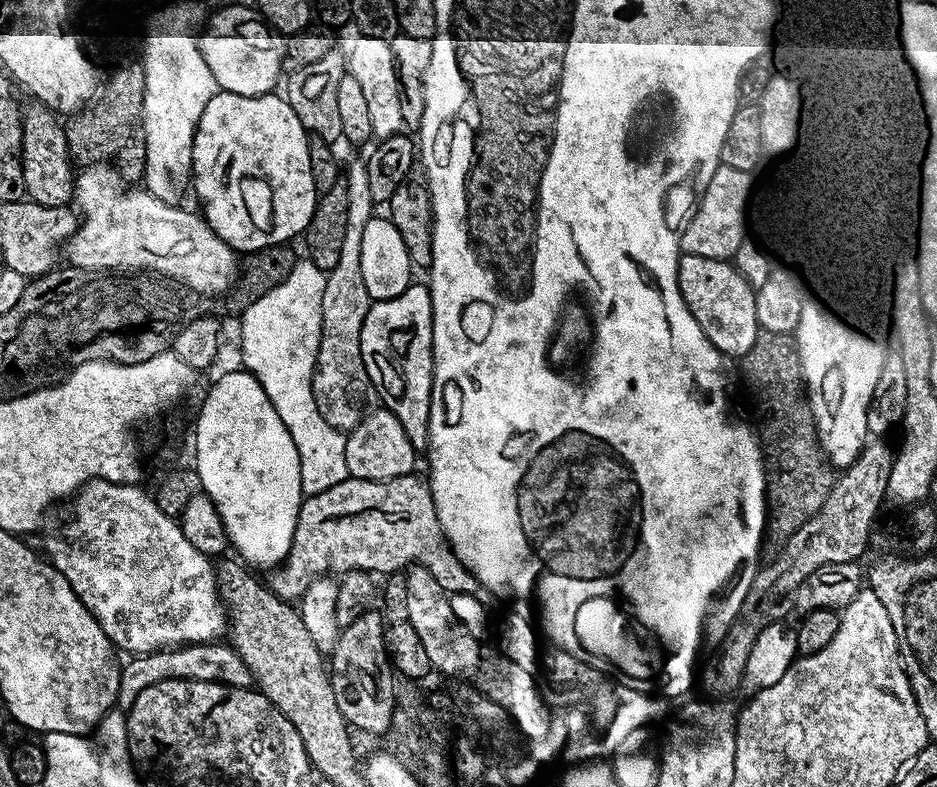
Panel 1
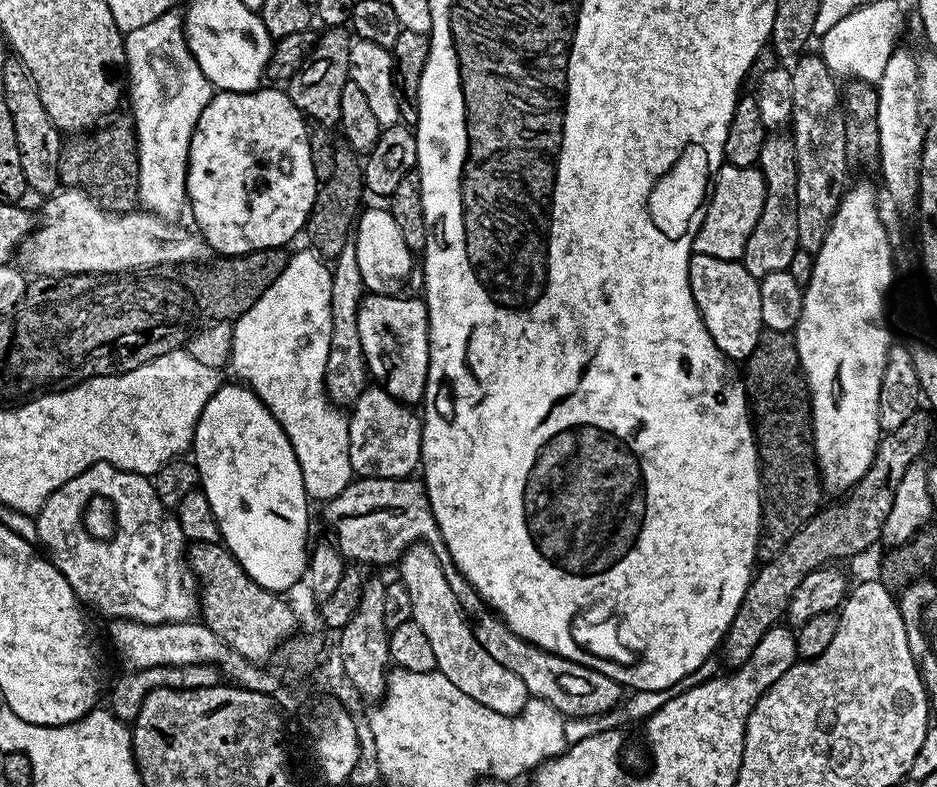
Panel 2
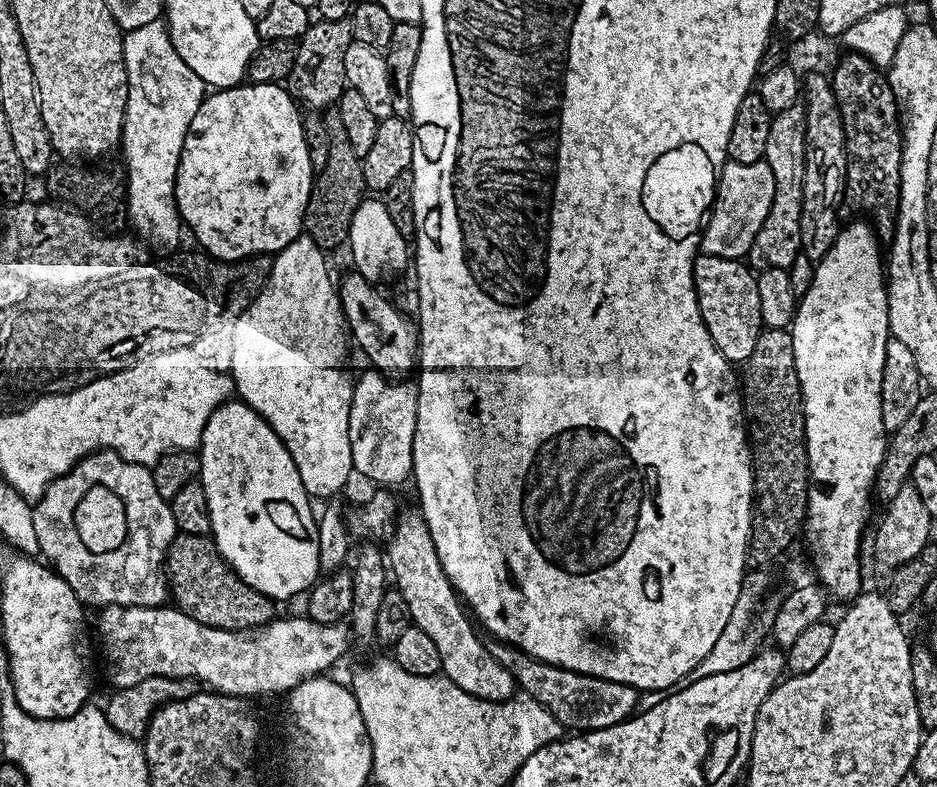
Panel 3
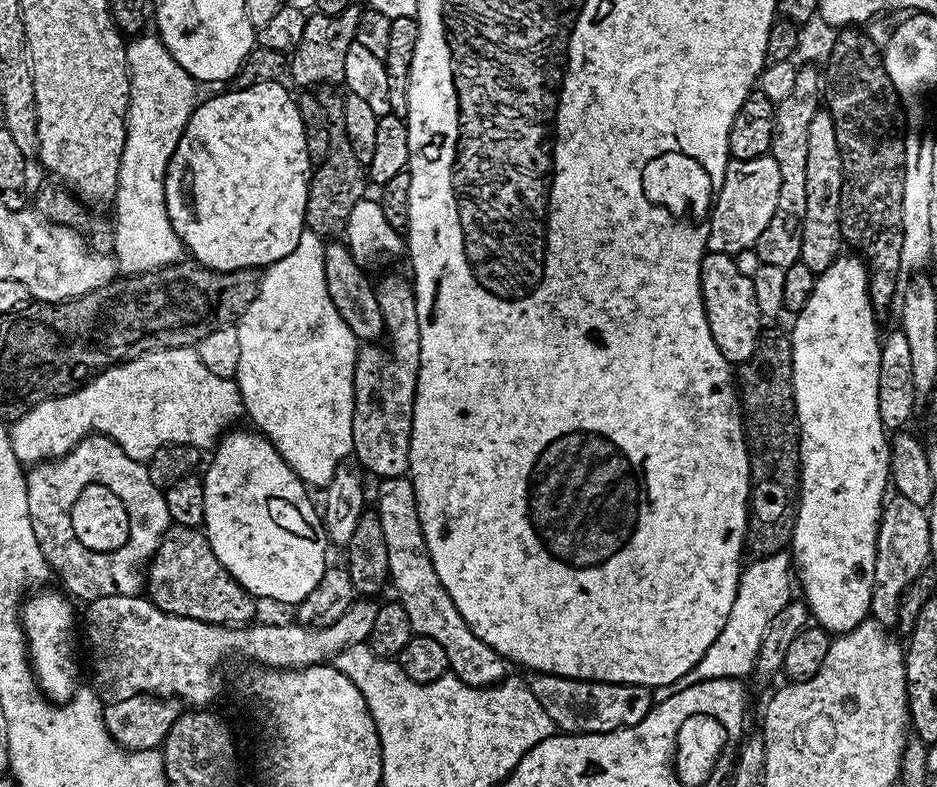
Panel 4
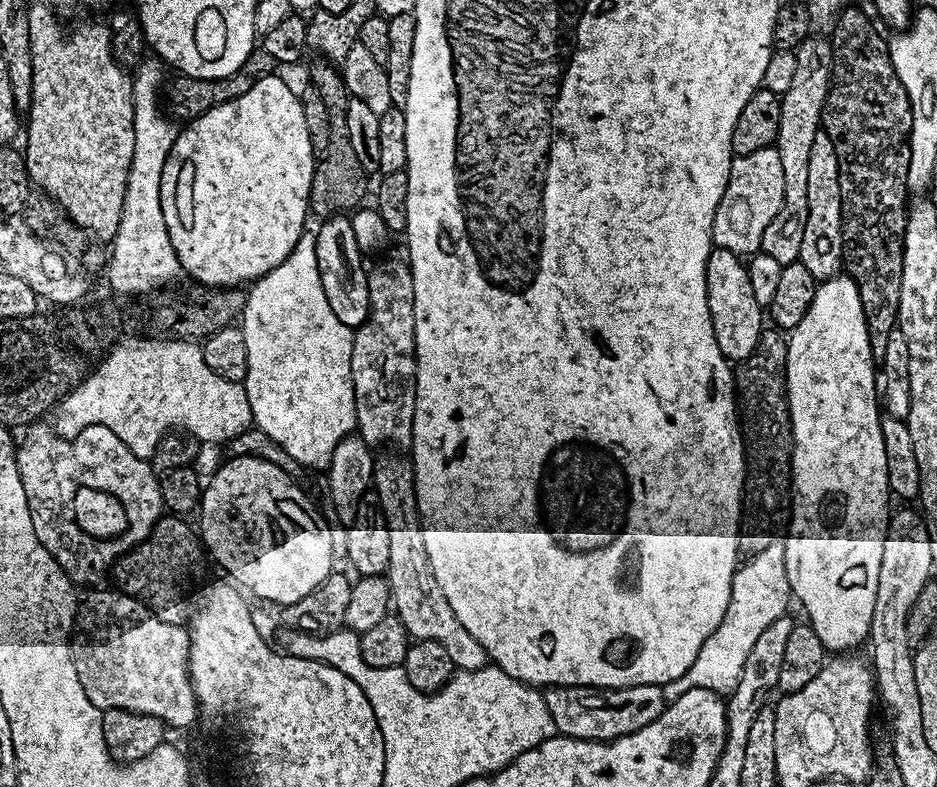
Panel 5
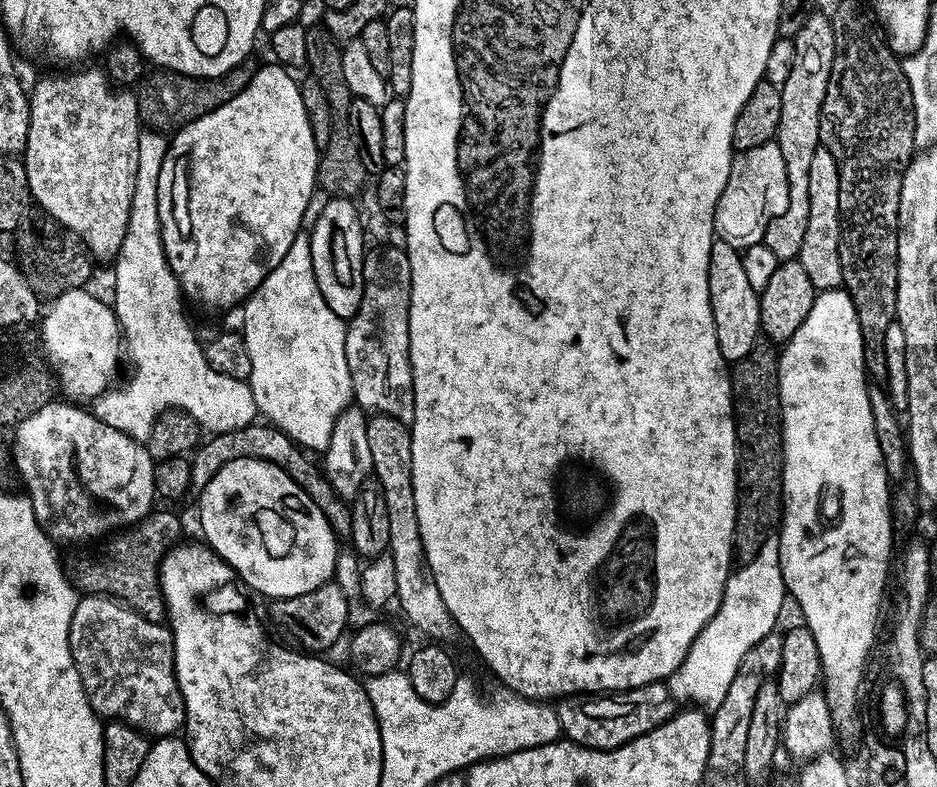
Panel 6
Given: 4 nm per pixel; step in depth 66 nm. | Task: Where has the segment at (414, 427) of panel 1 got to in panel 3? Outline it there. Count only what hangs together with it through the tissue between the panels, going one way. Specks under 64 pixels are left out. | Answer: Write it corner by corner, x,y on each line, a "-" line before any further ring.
352,270
344,281
339,281
340,310
344,314
344,323
347,331
356,339
356,344
368,355
368,360
373,369
383,372
389,378
404,378
408,371
415,369
418,364
418,328
415,323
404,320
404,316
380,293
379,287
373,286
366,278
362,278
359,272

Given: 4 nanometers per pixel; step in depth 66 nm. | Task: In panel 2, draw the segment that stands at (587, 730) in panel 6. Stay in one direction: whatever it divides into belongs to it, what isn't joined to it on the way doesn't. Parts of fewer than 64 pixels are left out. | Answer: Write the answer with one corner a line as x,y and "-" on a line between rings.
473,608
470,620
478,646
482,646
482,650
486,650
486,654
490,654
490,658
494,658
498,666
506,666
510,674
518,674
531,699
554,706
554,710
558,710
561,716
588,720
591,716
606,715
616,703
615,708
621,703
622,686
618,681
606,678
606,674
595,672
593,668
570,662
566,658
554,655
553,652
528,644
521,636
515,636
491,608

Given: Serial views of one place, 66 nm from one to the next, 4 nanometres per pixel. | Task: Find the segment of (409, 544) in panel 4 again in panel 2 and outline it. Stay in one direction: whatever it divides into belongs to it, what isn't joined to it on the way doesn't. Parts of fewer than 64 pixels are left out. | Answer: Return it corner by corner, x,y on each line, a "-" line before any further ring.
424,543
411,544
400,557
399,568
398,579
406,586
406,594
410,594
411,619
418,622
429,639
430,647
434,650
436,671
450,678
454,686
474,698
474,702
482,702
482,706
490,706
490,710
498,714
515,716
523,710
524,703
530,697
526,686
522,686
522,678
518,678
518,674
510,674
506,666
498,666
498,662
494,662
494,658
490,658
490,654
478,646
472,625
450,590
434,550

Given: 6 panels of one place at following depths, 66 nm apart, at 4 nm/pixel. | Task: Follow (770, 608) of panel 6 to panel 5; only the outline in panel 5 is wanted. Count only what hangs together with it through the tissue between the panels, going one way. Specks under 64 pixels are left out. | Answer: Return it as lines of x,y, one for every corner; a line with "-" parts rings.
782,568
776,570
737,569
731,584
731,598
727,612
715,633
703,643
690,670
680,679
661,685
665,703
672,703
686,691
698,688
709,689
721,696
729,695
737,686
745,665
746,655
754,646
755,639
762,634
771,622
787,613
788,602
792,600
792,591

